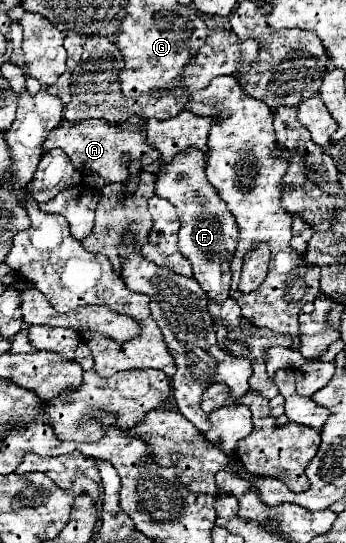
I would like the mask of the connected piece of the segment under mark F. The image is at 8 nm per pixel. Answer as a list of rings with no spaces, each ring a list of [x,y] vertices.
[[[190,149],[188,153],[180,153],[180,157],[176,157],[176,161],[166,165],[158,173],[156,179],[158,179],[156,195],[166,197],[178,209],[178,217],[182,223],[178,233],[180,237],[178,249],[192,263],[196,281],[200,281],[200,287],[206,291],[206,295],[212,301],[216,303],[226,301],[230,291],[230,281],[232,281],[230,261],[236,249],[238,229],[226,205],[220,201],[220,195],[216,193],[216,189],[208,185],[206,157],[202,153],[196,153],[194,149]]]

